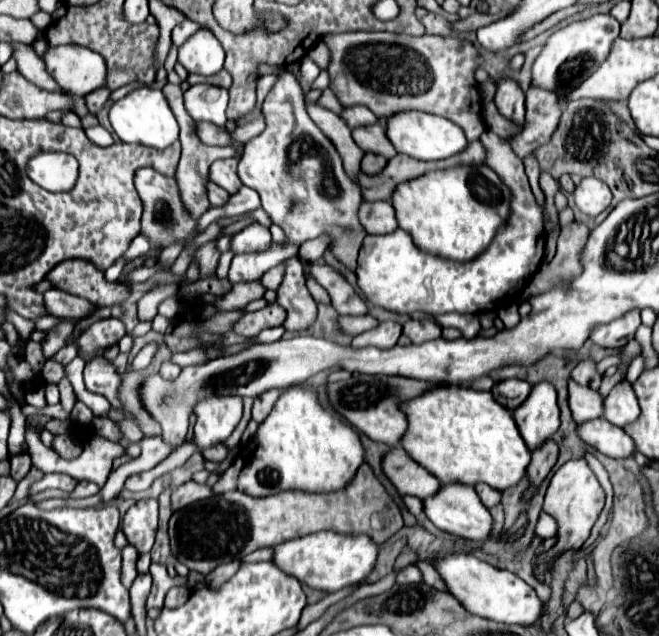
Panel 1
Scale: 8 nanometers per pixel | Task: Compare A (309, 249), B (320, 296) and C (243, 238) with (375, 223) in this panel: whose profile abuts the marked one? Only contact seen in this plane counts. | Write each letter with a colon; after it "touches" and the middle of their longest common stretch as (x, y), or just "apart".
A: apart
B: apart
C: apart

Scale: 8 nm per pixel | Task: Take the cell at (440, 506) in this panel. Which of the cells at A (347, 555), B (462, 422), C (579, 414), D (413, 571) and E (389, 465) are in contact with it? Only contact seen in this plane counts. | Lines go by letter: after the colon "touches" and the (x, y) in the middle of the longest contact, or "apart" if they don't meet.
A: apart
B: touches (458, 482)
C: apart
D: apart
E: touches (433, 494)

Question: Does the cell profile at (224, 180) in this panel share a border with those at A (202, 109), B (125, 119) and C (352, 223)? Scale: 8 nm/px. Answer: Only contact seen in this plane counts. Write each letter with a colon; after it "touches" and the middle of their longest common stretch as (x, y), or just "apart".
A: apart
B: apart
C: touches (237, 173)

